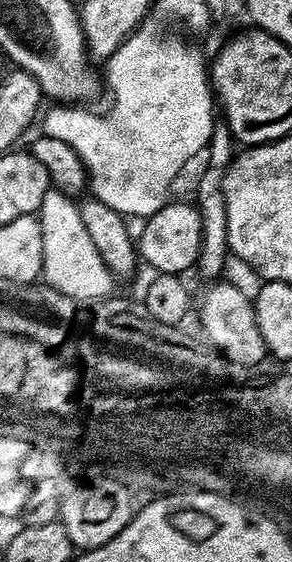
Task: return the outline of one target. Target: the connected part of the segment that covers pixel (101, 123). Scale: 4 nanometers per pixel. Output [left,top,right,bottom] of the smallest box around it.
[40,20,216,220]

